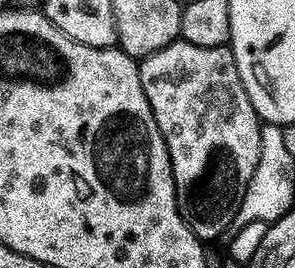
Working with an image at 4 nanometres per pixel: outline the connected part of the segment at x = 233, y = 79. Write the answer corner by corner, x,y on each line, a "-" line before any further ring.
180,38
142,57
138,65
145,98
149,98
153,118
169,150
171,169
175,171
175,197
179,212
200,240
215,240
227,227
230,229
234,225
245,187
244,177
239,177
237,169
223,168
223,144
219,139
222,136
251,136
251,152
258,154
261,150
261,121
257,110
253,110
253,102
249,102
241,74
237,74
237,62
227,44
195,46
193,42

